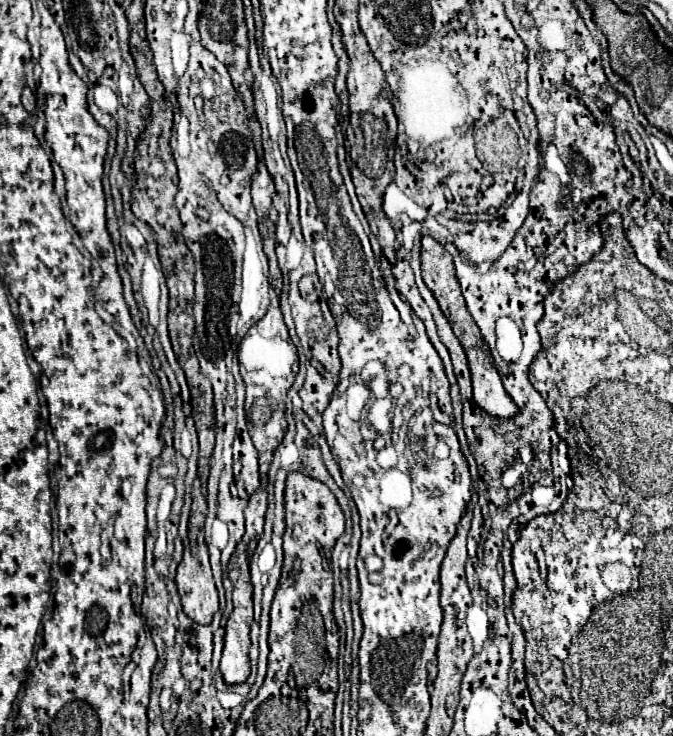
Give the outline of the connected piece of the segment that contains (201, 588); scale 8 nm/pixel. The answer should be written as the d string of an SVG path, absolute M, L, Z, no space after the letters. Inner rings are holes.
M176 570L176 586L184 614L196 624L210 624L218 612L212 570Z

